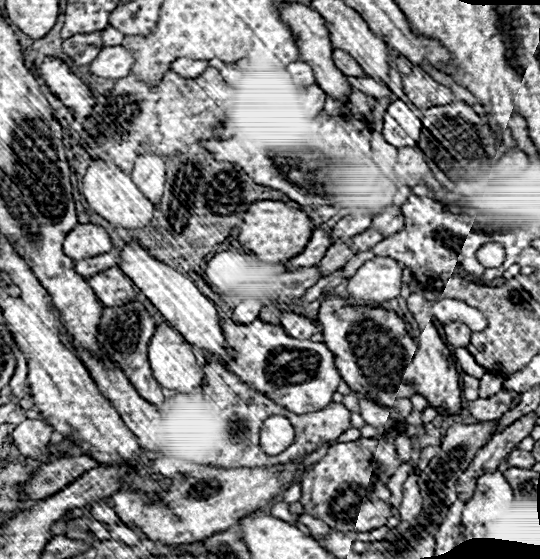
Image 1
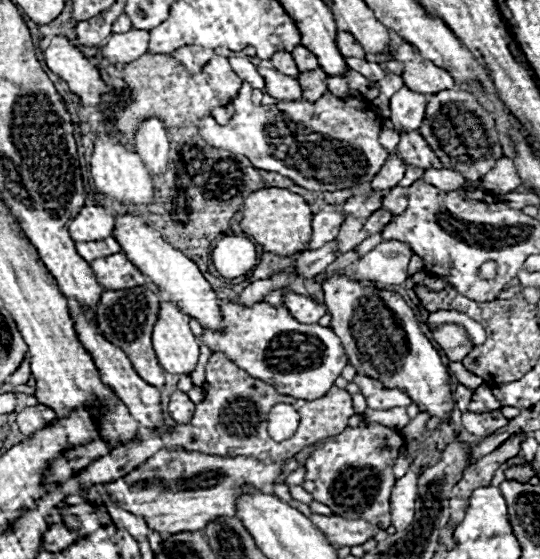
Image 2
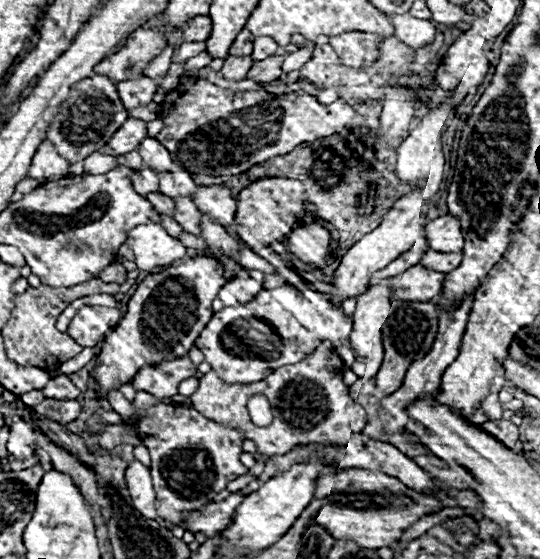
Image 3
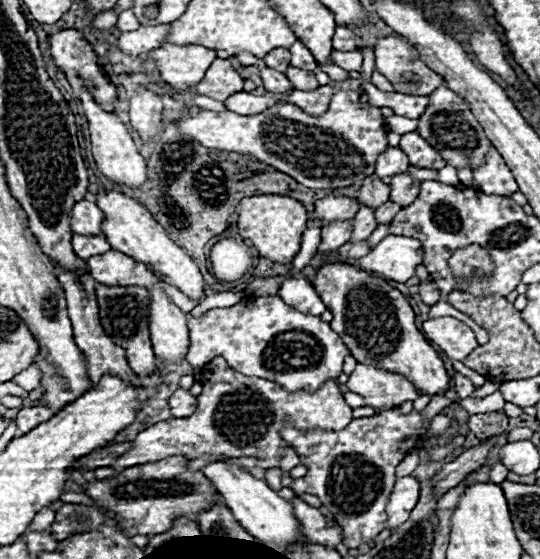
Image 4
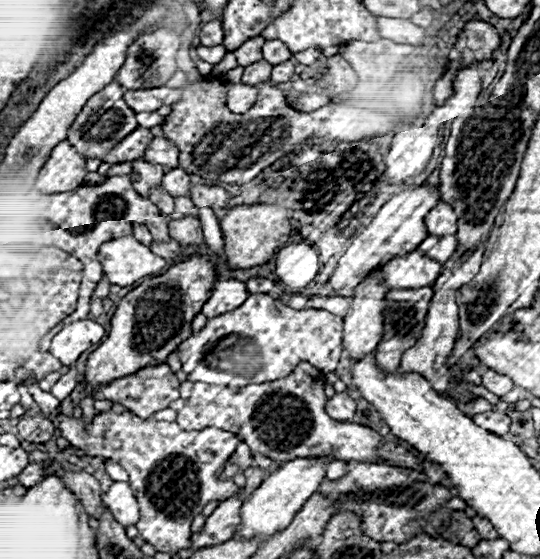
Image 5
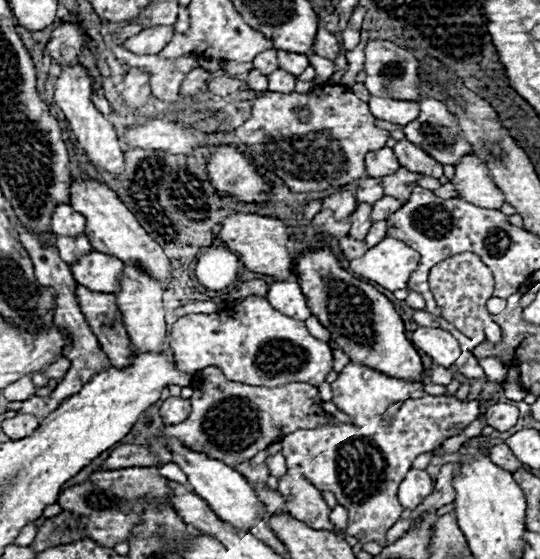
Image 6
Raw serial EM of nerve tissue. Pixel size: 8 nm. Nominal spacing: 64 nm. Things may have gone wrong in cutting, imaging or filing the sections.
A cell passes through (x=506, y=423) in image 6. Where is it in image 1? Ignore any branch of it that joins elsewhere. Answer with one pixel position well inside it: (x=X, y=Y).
(x=485, y=410)

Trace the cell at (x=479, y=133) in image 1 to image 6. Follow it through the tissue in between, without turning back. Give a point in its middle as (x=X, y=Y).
(x=437, y=131)

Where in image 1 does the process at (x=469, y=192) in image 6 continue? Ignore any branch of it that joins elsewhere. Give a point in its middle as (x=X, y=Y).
(x=514, y=163)

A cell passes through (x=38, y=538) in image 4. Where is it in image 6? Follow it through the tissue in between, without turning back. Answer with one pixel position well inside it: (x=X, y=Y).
(x=15, y=557)

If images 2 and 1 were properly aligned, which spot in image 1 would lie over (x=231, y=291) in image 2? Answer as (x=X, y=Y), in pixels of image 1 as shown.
(x=226, y=305)

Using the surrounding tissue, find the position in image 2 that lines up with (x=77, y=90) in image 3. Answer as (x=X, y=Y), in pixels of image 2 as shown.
(x=467, y=104)

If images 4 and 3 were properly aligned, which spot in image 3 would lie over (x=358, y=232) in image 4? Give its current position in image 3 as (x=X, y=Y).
(x=186, y=218)

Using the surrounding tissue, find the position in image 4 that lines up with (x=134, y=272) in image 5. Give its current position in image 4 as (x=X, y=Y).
(x=391, y=267)

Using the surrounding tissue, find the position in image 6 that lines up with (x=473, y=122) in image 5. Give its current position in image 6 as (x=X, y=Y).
(x=40, y=126)

